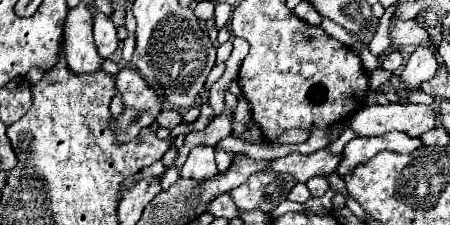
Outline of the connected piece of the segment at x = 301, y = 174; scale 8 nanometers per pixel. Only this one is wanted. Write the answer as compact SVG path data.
M319 149L311 155L301 155L301 153L291 153L281 159L273 159L267 171L277 171L277 173L291 173L299 181L307 183L315 175L331 175L337 171L341 163L341 155L331 153L329 149Z

